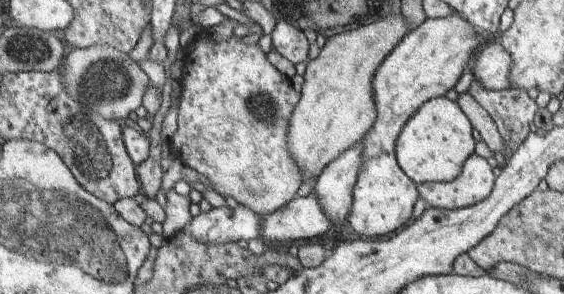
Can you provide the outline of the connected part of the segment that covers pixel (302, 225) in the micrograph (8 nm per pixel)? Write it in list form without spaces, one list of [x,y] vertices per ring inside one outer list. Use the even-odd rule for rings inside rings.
[[[317,192],[296,197],[291,203],[264,216],[262,237],[265,241],[305,241],[325,235],[332,228]]]

